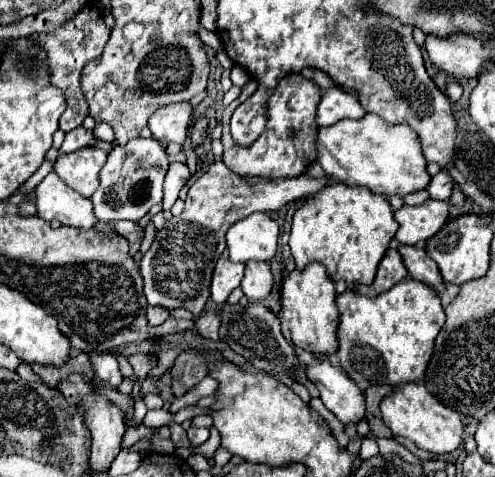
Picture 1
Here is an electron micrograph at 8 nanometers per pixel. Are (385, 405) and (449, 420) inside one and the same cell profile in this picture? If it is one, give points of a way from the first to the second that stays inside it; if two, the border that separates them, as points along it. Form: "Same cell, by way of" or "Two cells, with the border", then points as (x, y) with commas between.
Same cell, by way of (410, 420), (438, 421), (449, 421)

